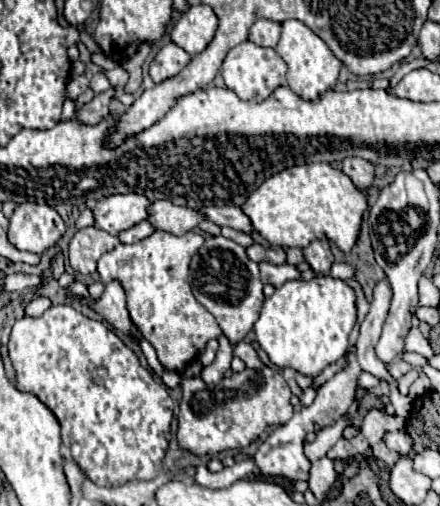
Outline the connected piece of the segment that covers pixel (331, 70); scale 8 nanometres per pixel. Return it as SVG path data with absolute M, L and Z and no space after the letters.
M300 21L282 23L282 37L276 53L288 65L288 87L306 101L316 101L322 93L334 89L334 85L338 83L342 63L334 57L334 53L330 53L326 43L316 33L310 33L310 29L306 29L306 25L302 25Z

